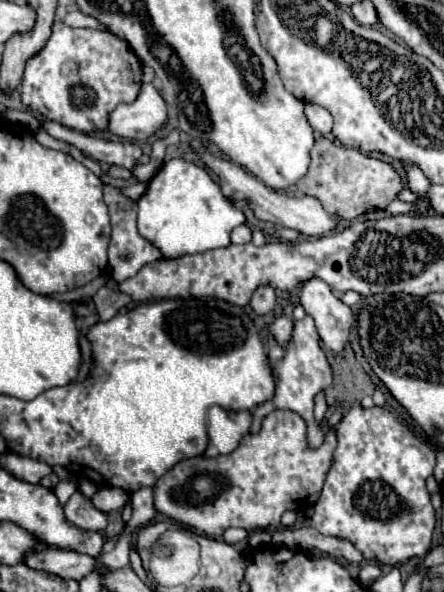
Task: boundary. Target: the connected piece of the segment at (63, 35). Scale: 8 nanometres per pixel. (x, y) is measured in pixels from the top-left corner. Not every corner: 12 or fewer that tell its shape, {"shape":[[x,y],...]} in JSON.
{"shape":[[56,21],[20,97],[90,133],[132,103],[142,63],[126,39]]}

